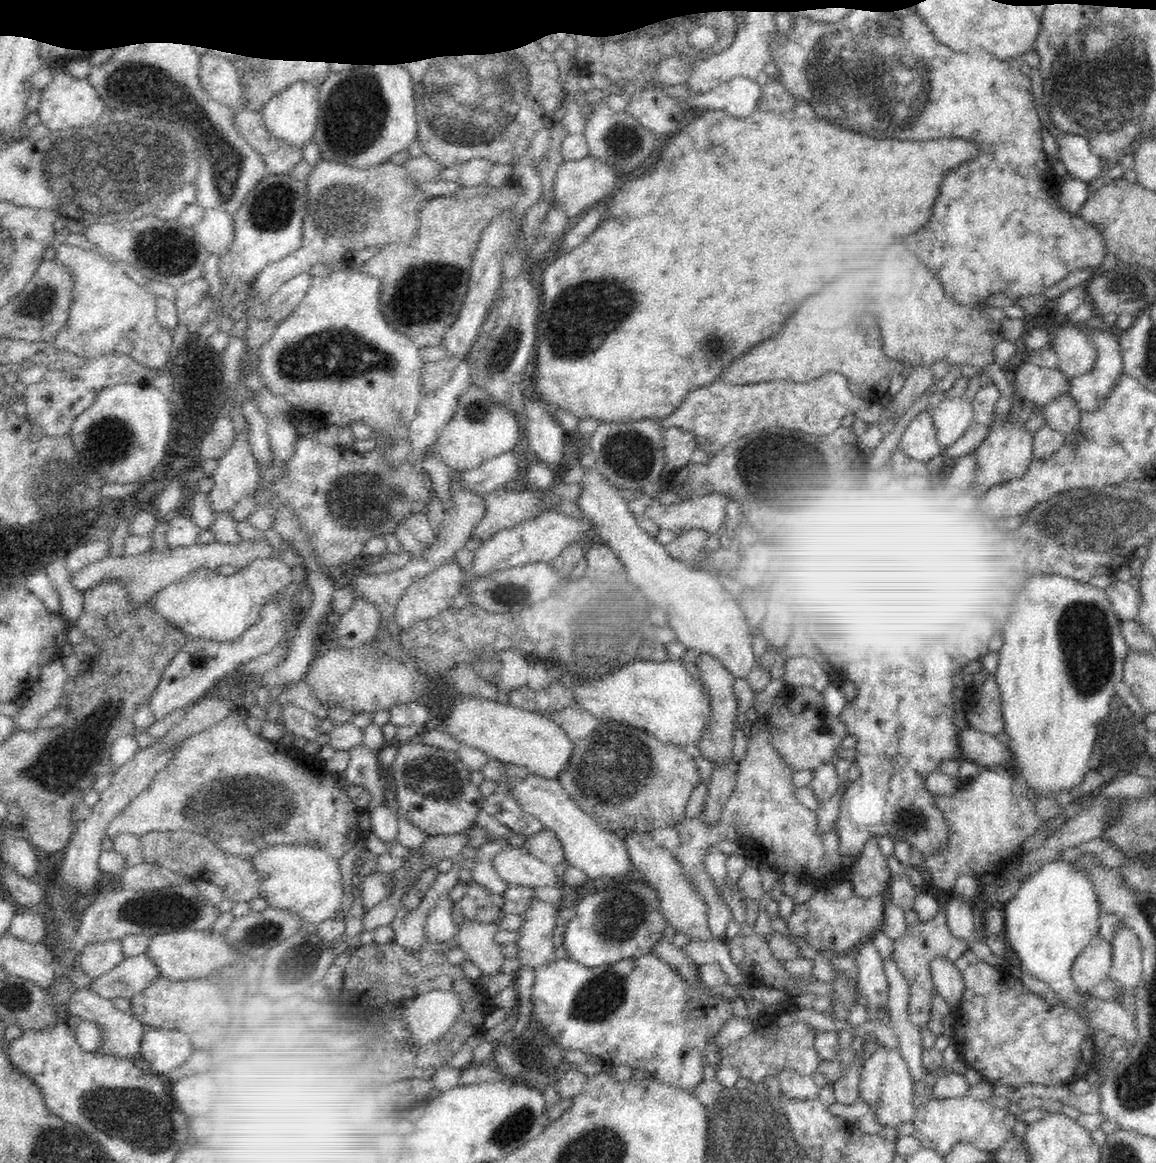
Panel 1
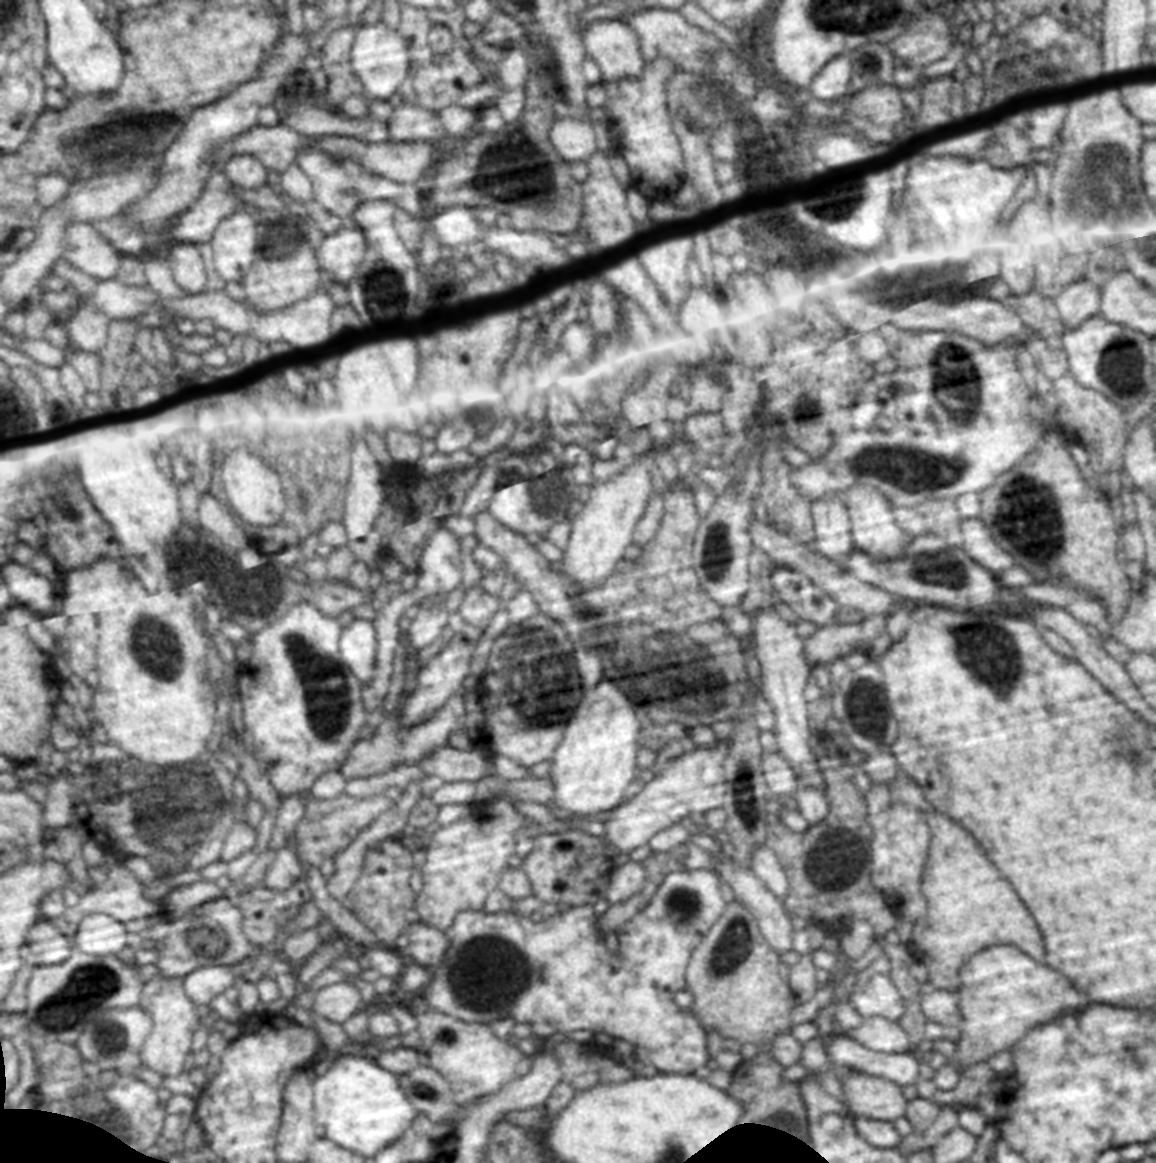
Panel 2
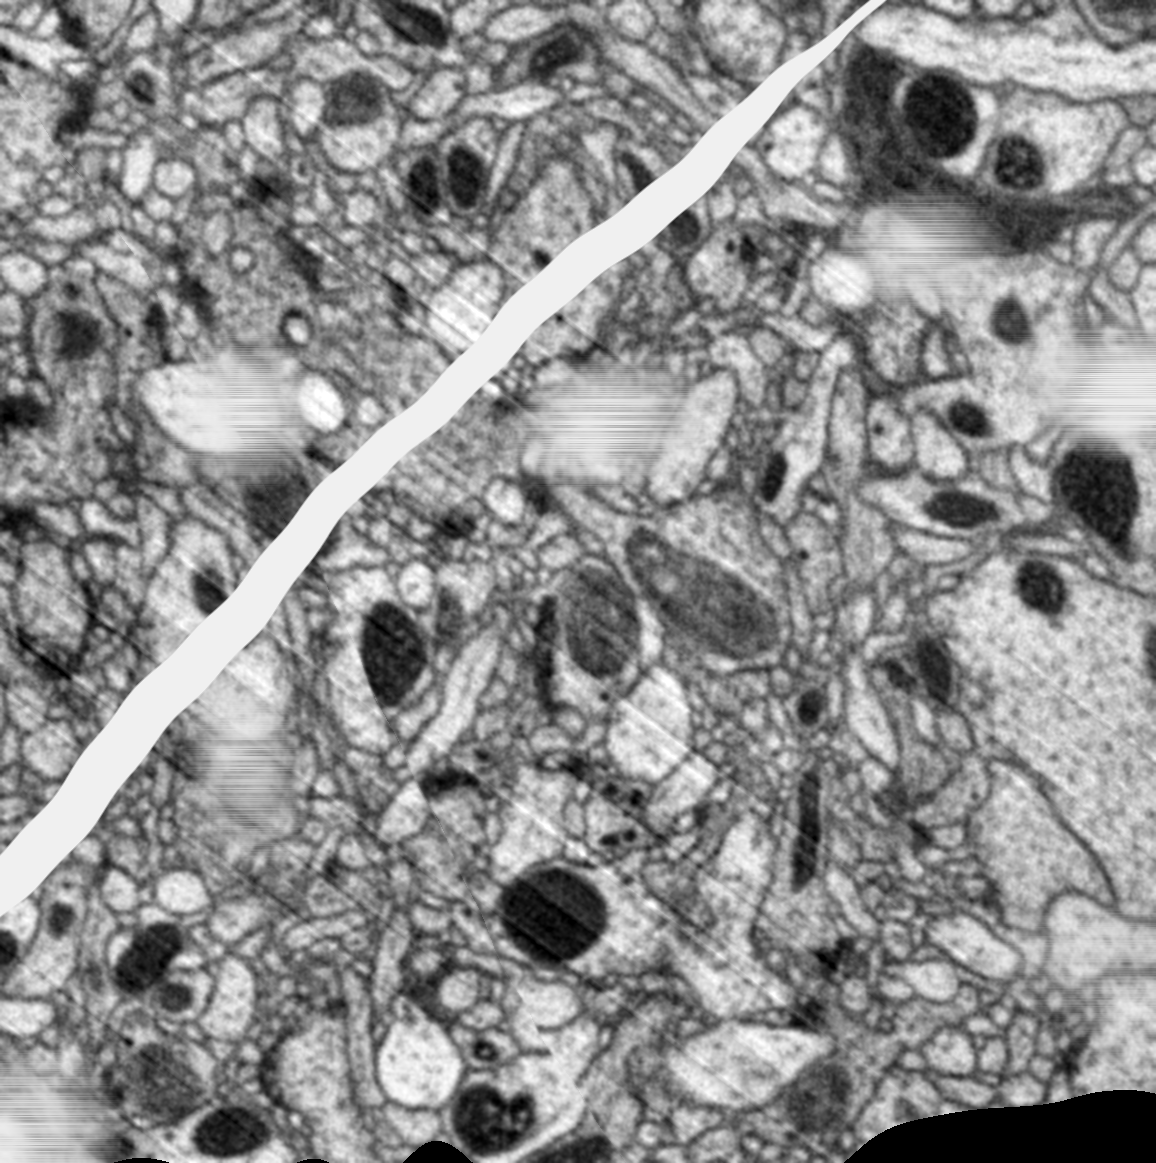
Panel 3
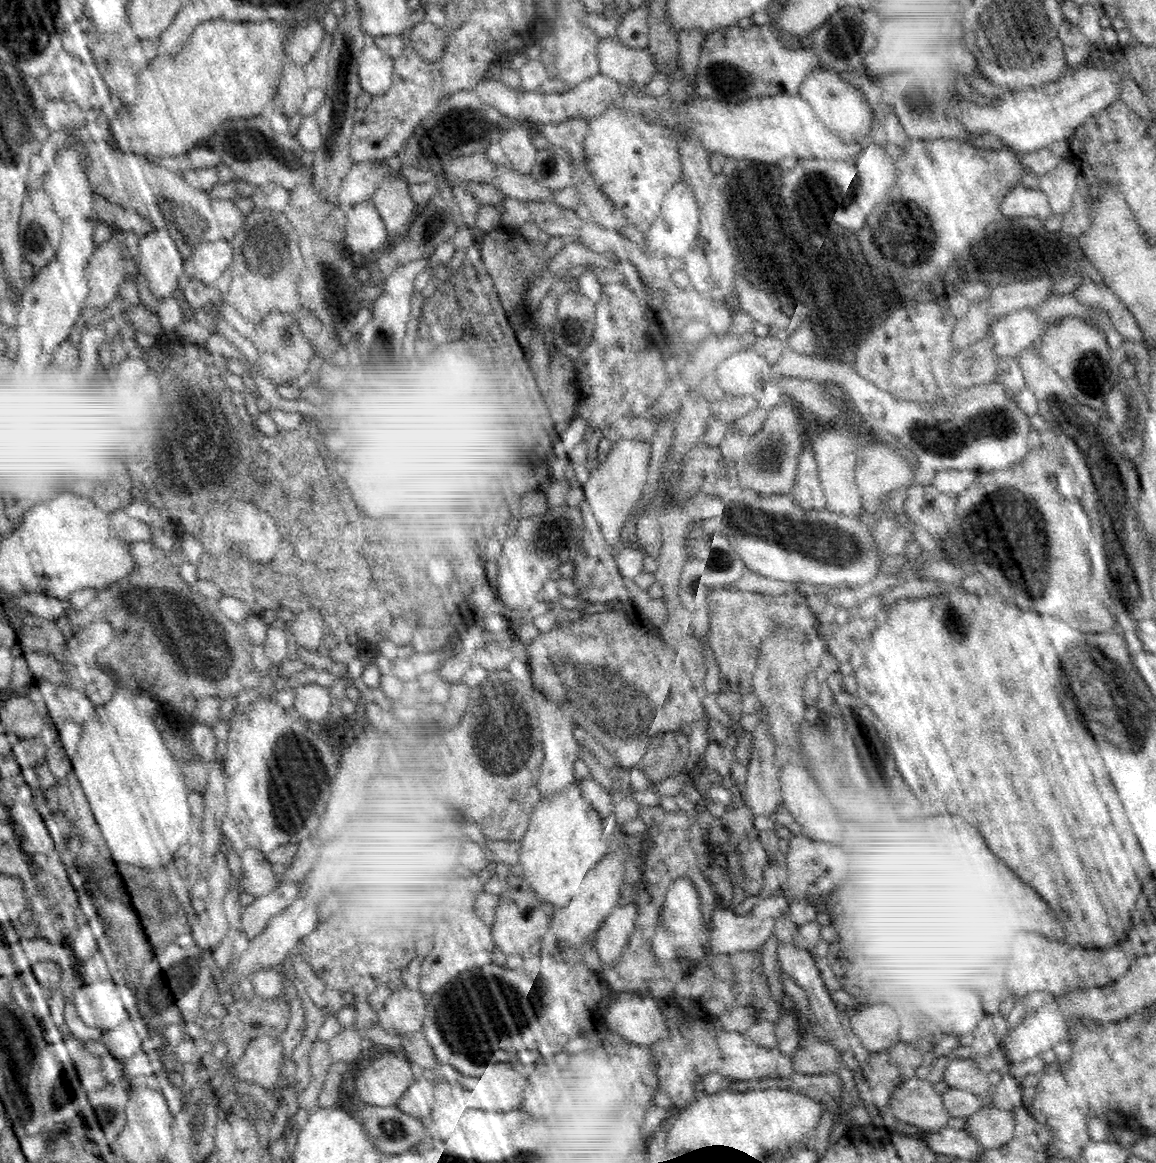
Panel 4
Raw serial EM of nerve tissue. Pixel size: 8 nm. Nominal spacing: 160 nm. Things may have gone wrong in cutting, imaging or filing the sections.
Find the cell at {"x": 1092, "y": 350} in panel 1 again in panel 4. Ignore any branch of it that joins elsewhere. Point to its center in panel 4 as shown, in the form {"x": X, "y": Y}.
{"x": 993, "y": 1128}

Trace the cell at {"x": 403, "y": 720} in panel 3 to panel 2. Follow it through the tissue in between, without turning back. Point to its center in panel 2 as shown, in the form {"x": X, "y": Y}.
{"x": 369, "y": 759}

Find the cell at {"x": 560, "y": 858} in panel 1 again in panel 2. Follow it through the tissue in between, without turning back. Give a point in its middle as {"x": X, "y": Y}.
{"x": 477, "y": 608}

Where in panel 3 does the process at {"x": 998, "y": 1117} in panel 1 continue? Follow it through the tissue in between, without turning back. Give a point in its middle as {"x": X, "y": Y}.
{"x": 232, "y": 1007}

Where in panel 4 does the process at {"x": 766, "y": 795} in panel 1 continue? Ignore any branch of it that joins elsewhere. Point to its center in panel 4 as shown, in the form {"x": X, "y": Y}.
{"x": 463, "y": 942}

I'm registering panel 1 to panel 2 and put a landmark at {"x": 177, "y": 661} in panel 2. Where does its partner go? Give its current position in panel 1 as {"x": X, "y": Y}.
{"x": 618, "y": 1130}

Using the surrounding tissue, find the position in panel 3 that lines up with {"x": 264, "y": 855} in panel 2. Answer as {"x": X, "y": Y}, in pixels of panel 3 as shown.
{"x": 340, "y": 814}

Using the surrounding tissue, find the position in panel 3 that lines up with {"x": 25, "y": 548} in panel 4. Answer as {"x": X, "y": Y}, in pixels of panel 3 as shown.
{"x": 121, "y": 407}

